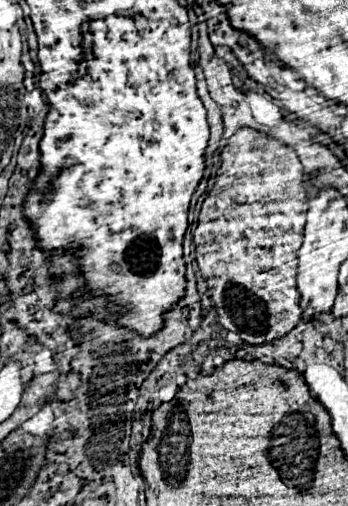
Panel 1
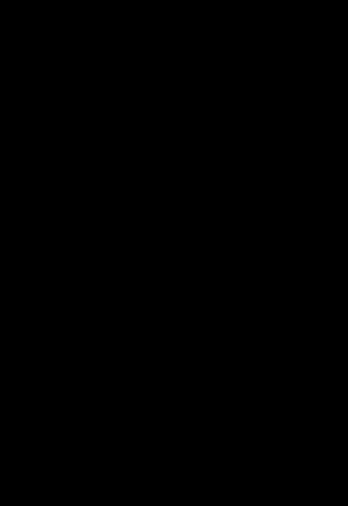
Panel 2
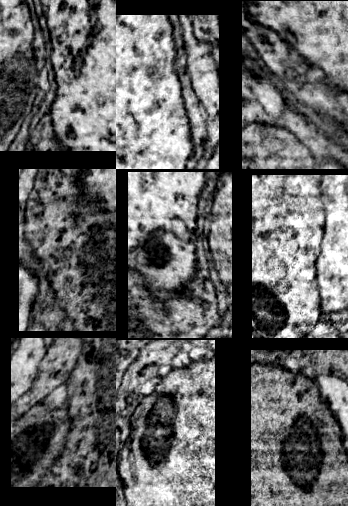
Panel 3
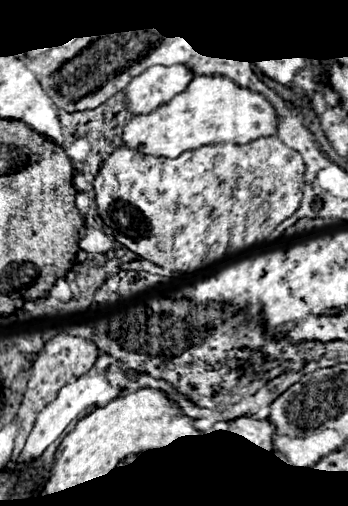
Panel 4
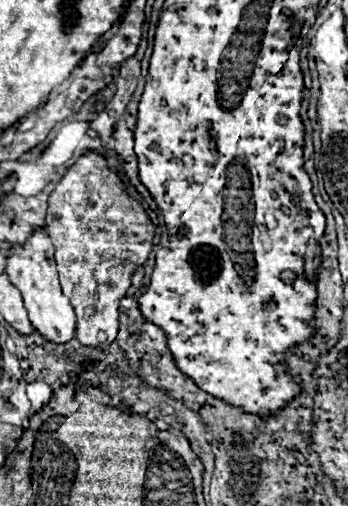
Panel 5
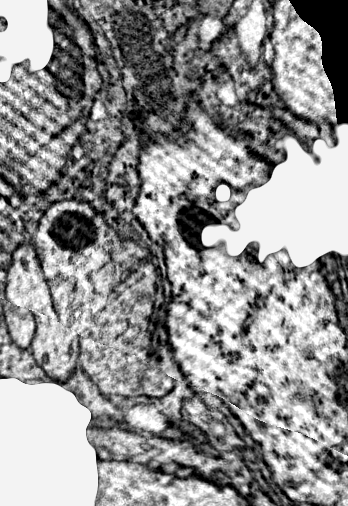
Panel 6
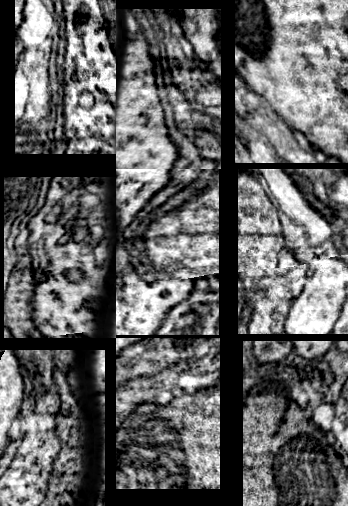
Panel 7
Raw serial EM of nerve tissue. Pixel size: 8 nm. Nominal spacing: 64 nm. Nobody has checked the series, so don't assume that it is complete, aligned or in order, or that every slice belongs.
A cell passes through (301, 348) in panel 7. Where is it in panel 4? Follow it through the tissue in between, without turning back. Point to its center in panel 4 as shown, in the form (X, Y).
(212, 109)

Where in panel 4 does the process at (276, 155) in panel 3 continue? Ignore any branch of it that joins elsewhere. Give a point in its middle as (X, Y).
(206, 209)

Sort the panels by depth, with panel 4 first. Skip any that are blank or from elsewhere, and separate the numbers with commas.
4, 3, 1, 6, 5, 7

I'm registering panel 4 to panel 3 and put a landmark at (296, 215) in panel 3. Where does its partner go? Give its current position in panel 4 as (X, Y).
(221, 169)

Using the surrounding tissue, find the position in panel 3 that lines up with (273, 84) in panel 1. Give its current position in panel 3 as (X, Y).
(289, 85)

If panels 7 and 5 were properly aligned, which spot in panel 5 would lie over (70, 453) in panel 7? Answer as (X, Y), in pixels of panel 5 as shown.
(306, 455)

